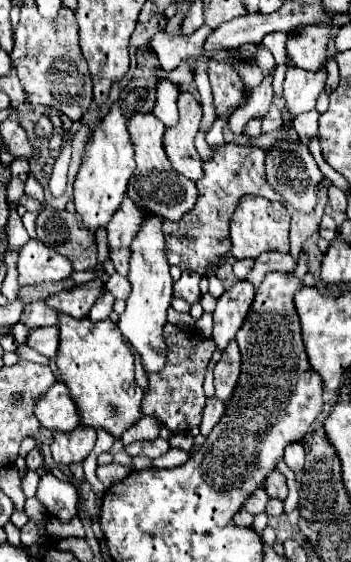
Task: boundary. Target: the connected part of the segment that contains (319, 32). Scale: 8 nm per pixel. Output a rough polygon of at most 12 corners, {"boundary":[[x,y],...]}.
{"boundary":[[329,26],[287,34],[287,56],[305,70],[325,64]]}

